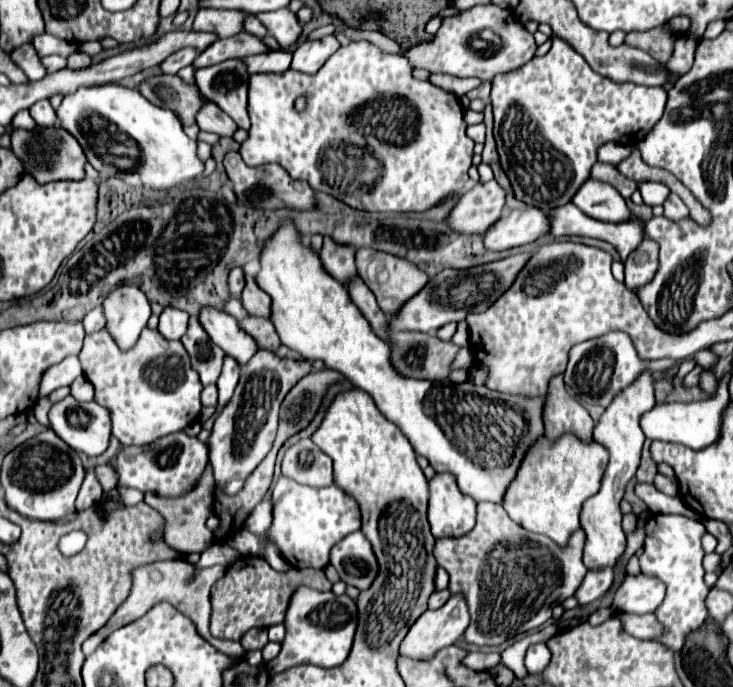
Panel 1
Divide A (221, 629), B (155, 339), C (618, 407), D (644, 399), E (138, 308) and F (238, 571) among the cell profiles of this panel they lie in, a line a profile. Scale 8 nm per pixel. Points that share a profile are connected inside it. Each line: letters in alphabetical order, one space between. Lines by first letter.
A F
B
C D
E

